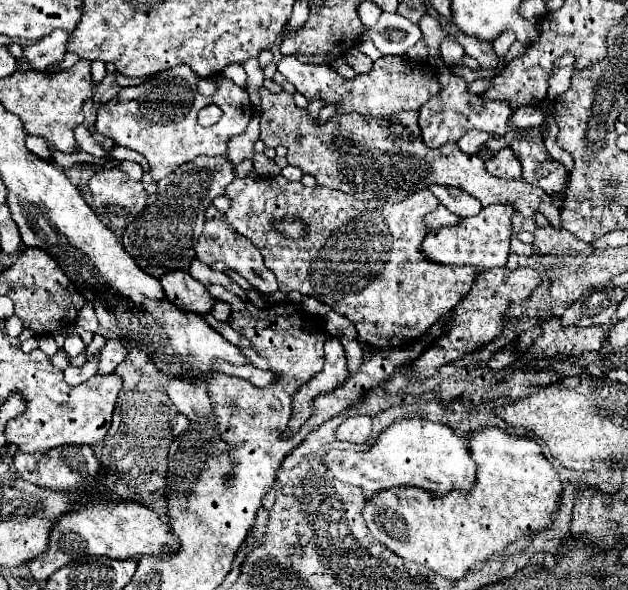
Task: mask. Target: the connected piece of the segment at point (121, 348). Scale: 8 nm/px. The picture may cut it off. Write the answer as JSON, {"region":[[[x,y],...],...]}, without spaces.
{"region":[[[108,341],[106,347],[100,353],[100,363],[98,363],[98,371],[96,373],[98,375],[112,373],[114,367],[124,361],[126,353],[128,353],[128,345],[126,343],[122,343],[122,341]]]}

